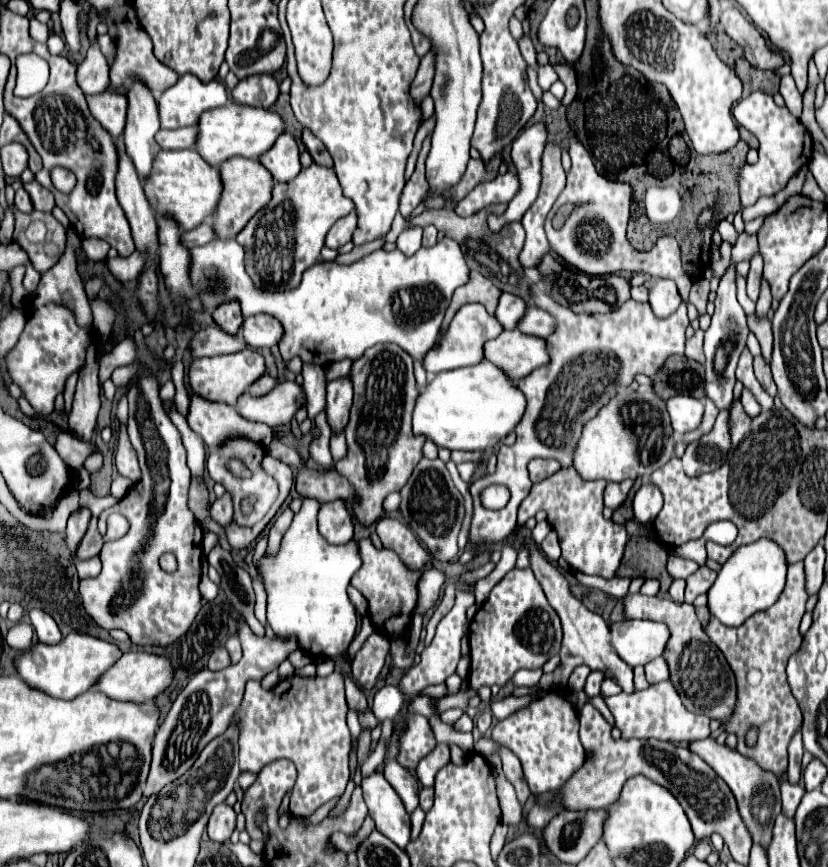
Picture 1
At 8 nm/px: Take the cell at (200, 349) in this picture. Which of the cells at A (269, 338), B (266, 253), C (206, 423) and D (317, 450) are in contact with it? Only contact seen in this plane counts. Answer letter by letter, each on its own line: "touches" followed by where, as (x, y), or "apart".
A: touches (243, 338)
B: apart
C: apart
D: apart

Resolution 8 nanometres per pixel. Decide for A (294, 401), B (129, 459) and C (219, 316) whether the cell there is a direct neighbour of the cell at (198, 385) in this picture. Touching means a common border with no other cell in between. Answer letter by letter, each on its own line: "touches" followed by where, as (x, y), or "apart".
A: touches (238, 397)
B: apart
C: apart

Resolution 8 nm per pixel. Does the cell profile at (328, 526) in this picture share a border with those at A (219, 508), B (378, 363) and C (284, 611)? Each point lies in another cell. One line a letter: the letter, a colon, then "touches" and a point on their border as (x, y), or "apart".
A: apart
B: touches (352, 512)
C: touches (322, 535)

